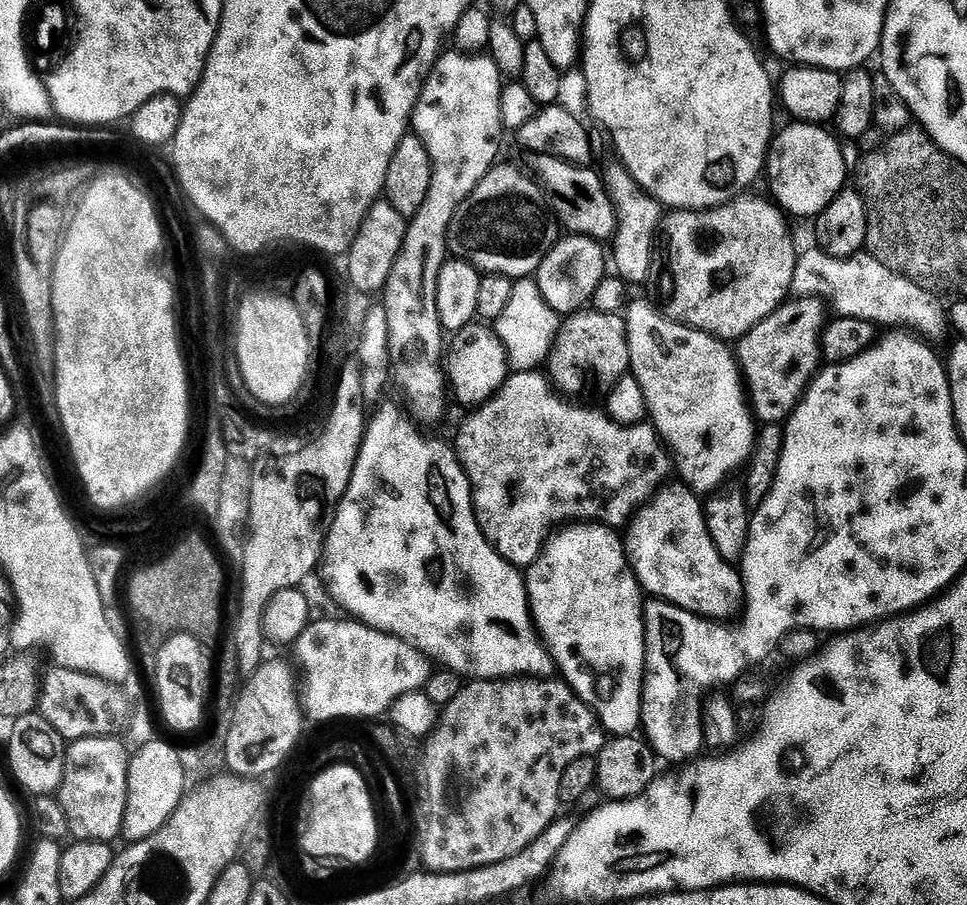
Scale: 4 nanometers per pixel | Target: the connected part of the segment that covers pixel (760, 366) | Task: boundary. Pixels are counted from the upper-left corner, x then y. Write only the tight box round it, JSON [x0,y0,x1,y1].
[734,296,826,424]

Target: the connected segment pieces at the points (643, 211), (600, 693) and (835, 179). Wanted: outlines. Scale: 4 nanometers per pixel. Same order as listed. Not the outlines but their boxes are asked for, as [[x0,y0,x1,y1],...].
[[606,166,662,281],[526,522,646,735],[766,122,845,217]]

